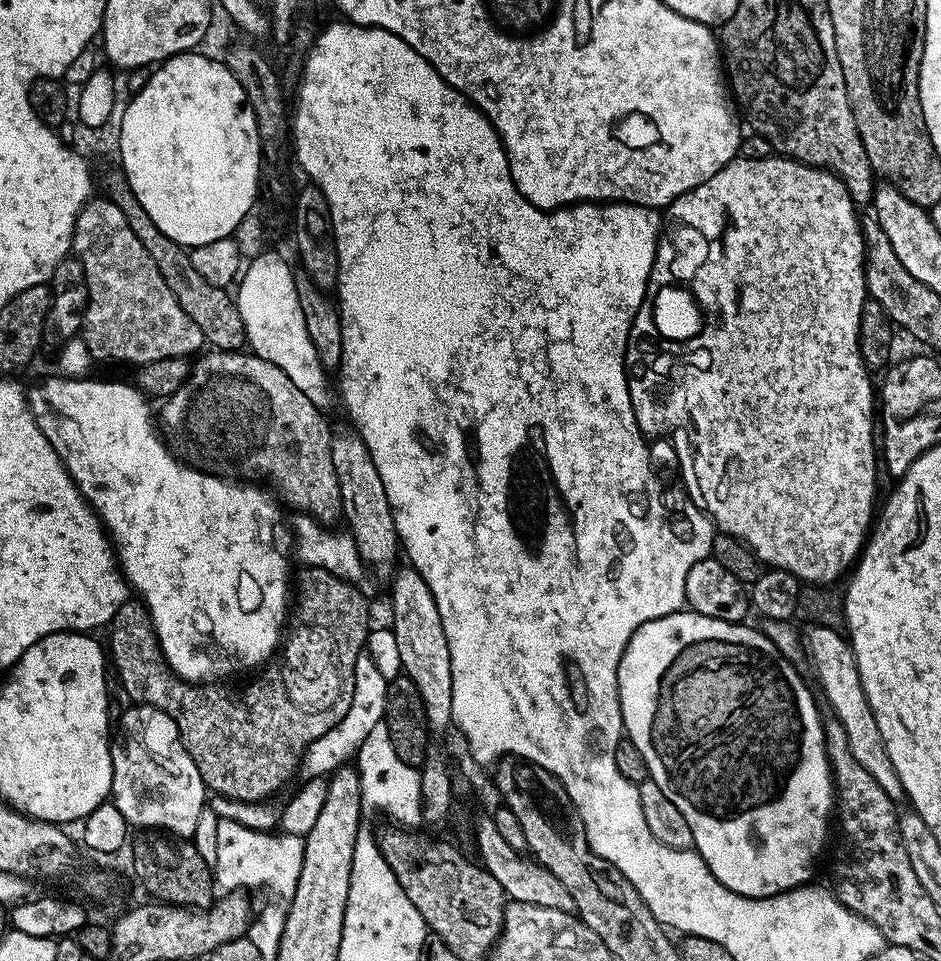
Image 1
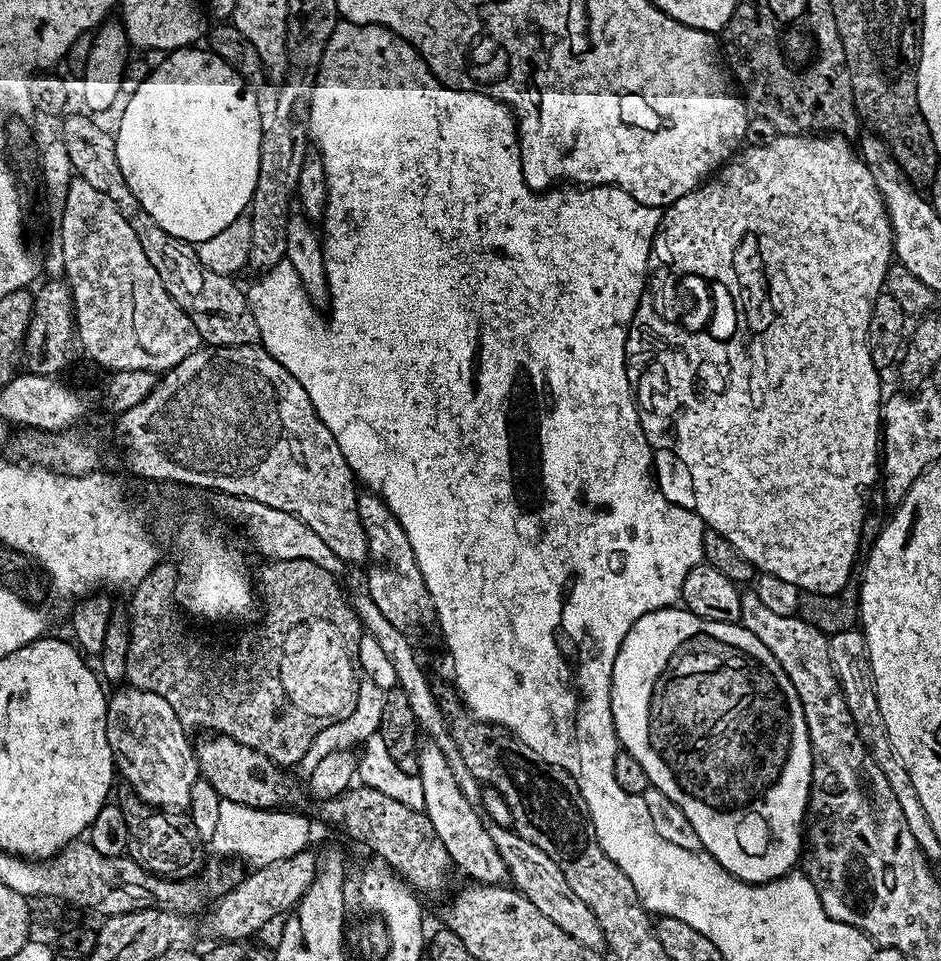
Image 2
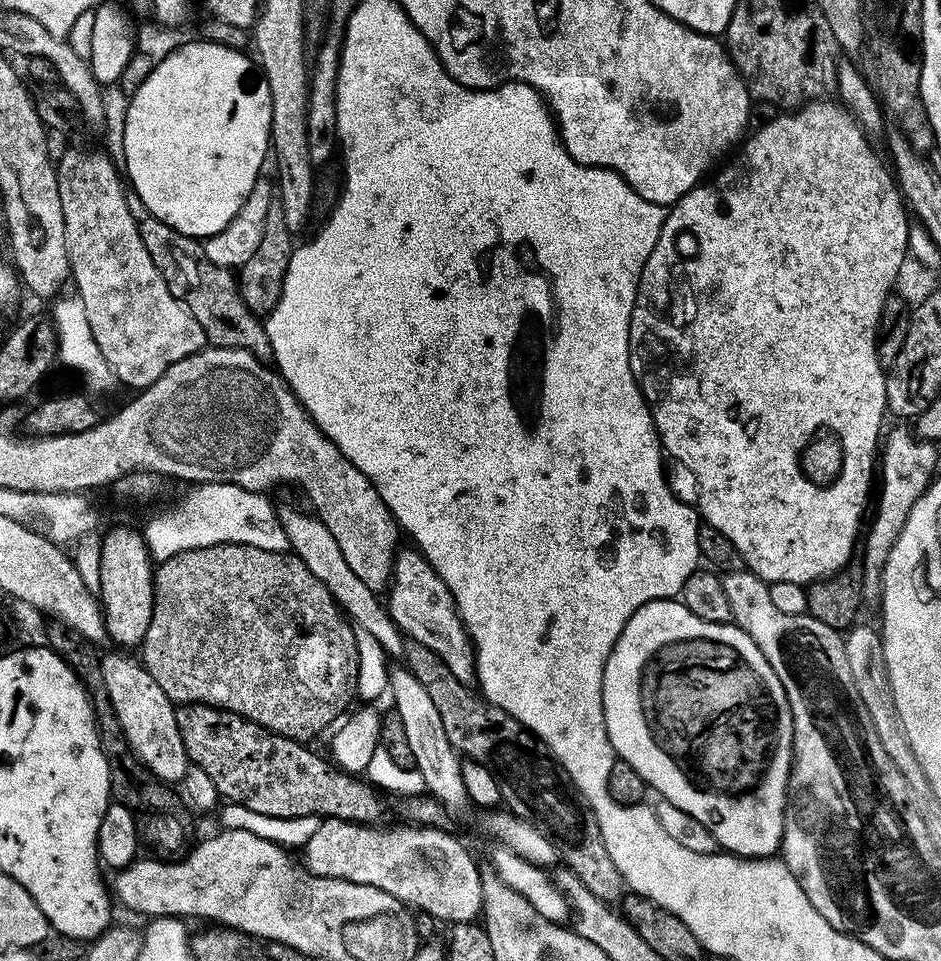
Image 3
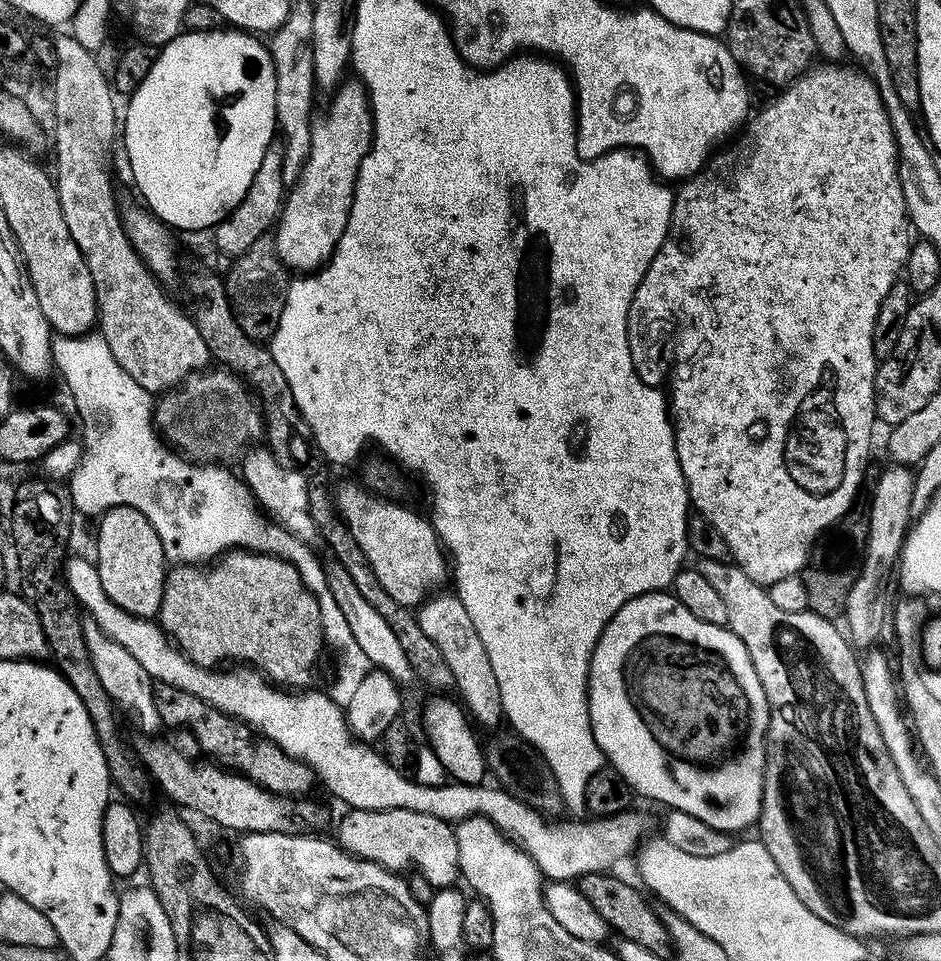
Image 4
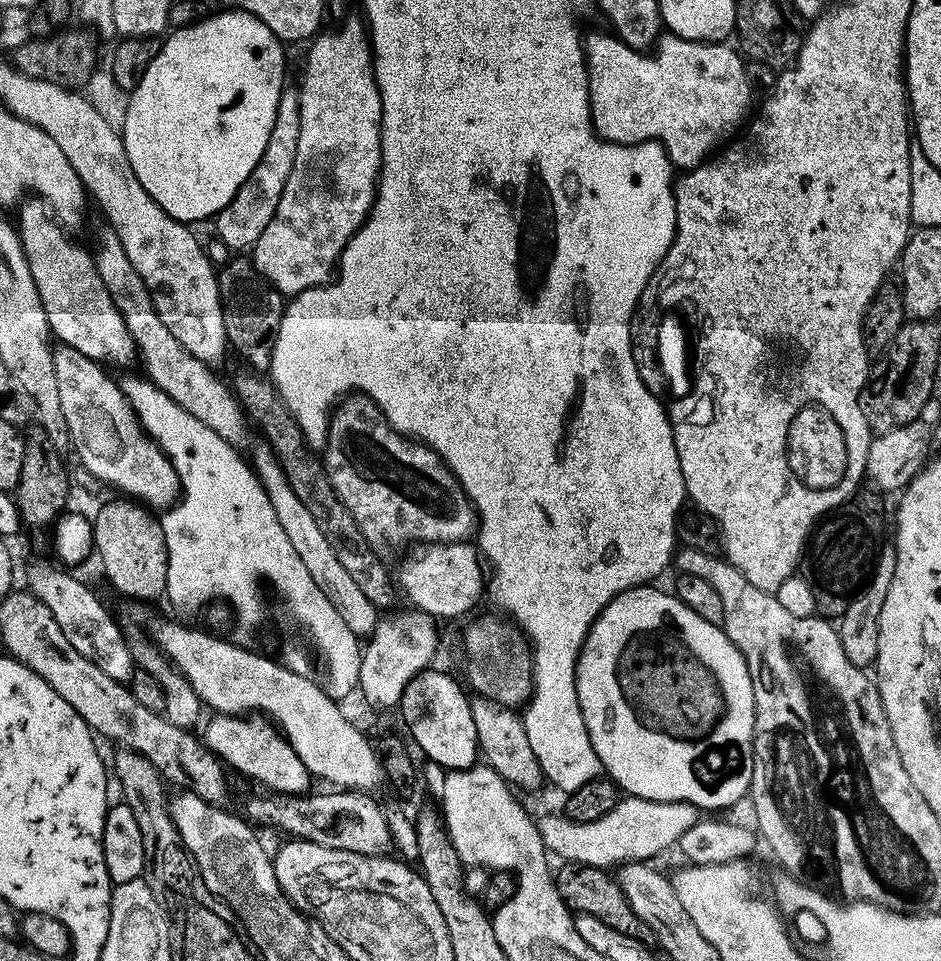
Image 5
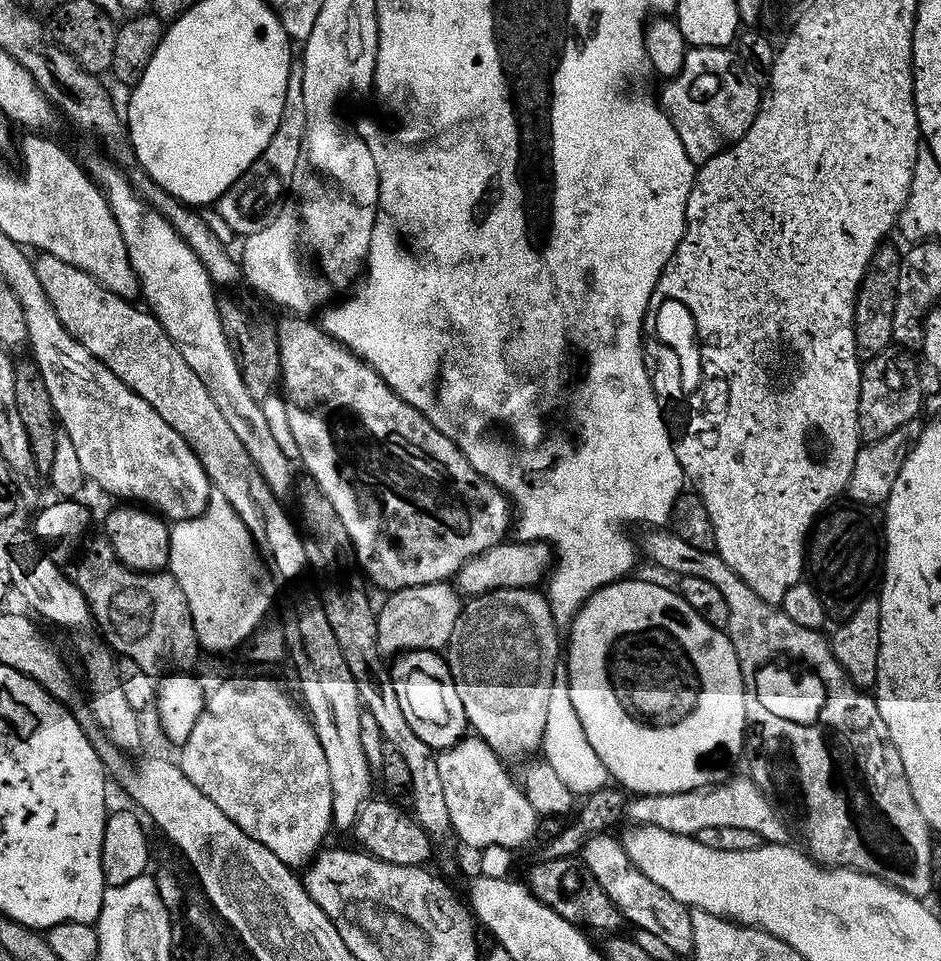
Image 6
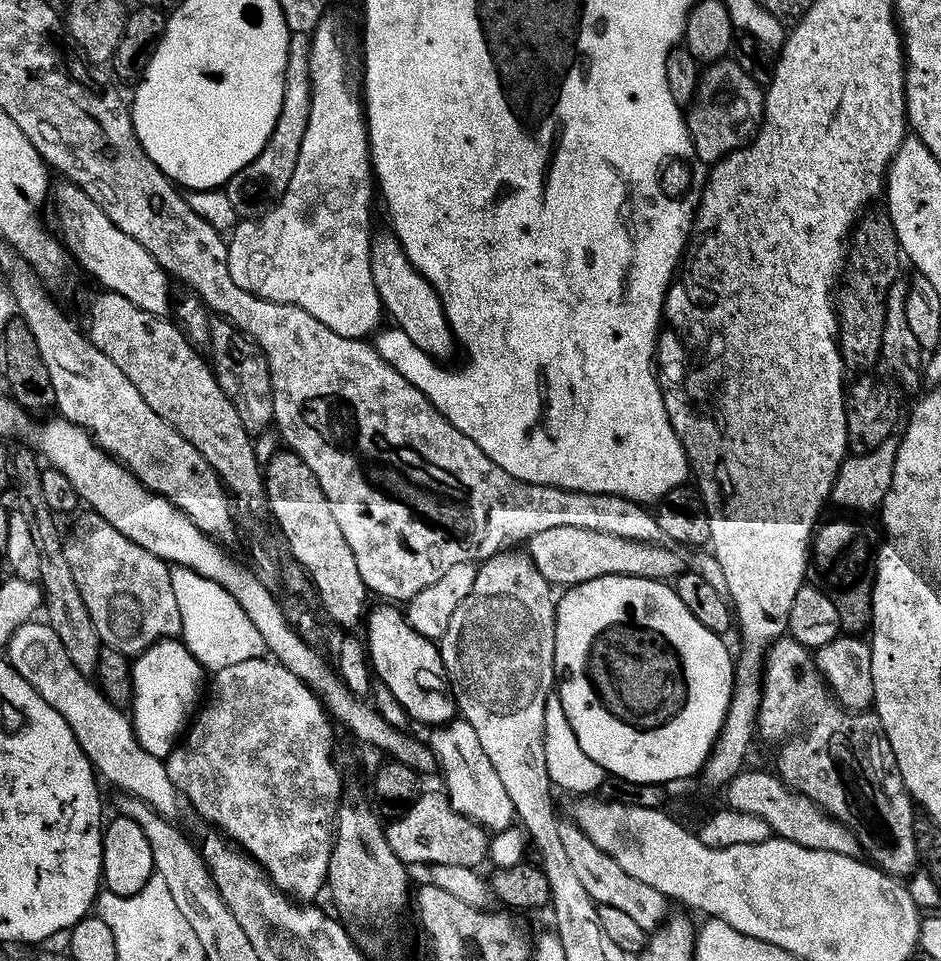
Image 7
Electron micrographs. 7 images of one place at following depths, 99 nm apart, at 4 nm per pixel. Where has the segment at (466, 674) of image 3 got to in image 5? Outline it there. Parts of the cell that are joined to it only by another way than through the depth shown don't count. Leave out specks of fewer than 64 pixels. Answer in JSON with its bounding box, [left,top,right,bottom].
[472,698,545,789]

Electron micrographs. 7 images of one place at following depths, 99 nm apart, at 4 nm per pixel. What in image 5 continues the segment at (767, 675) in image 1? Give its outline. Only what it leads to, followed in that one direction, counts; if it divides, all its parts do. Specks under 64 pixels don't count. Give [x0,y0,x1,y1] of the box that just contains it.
[576,586,756,814]

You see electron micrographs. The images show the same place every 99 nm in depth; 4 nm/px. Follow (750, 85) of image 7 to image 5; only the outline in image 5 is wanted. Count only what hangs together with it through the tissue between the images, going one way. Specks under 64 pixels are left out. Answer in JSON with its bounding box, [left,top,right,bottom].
[584,32,754,170]

